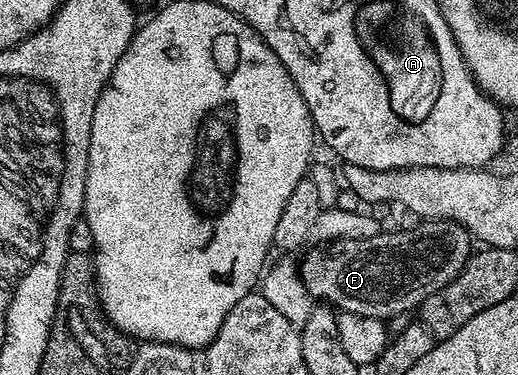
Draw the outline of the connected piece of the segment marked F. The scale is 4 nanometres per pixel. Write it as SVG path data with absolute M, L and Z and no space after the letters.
M428 219L417 223L414 229L401 229L398 233L382 231L373 238L331 241L324 247L315 247L319 249L313 249L305 258L300 258L301 284L305 285L312 298L321 303L328 302L340 312L390 319L408 309L416 310L428 297L435 295L435 291L454 281L471 256L469 241L471 234L457 222Z

